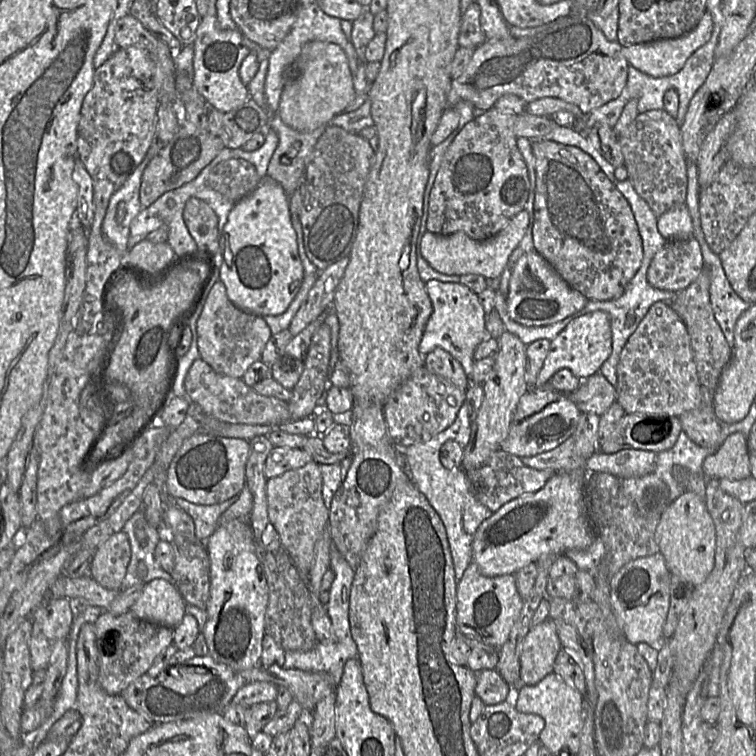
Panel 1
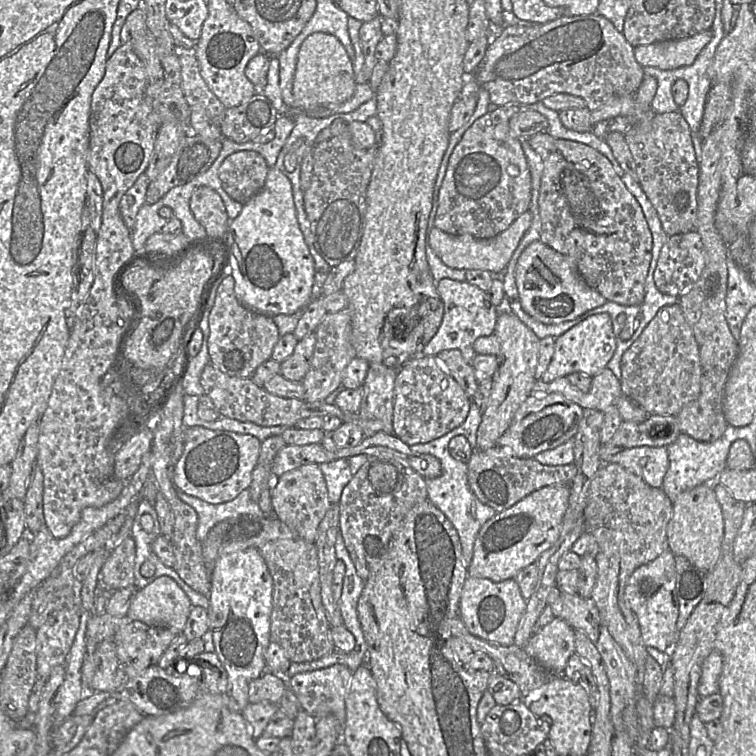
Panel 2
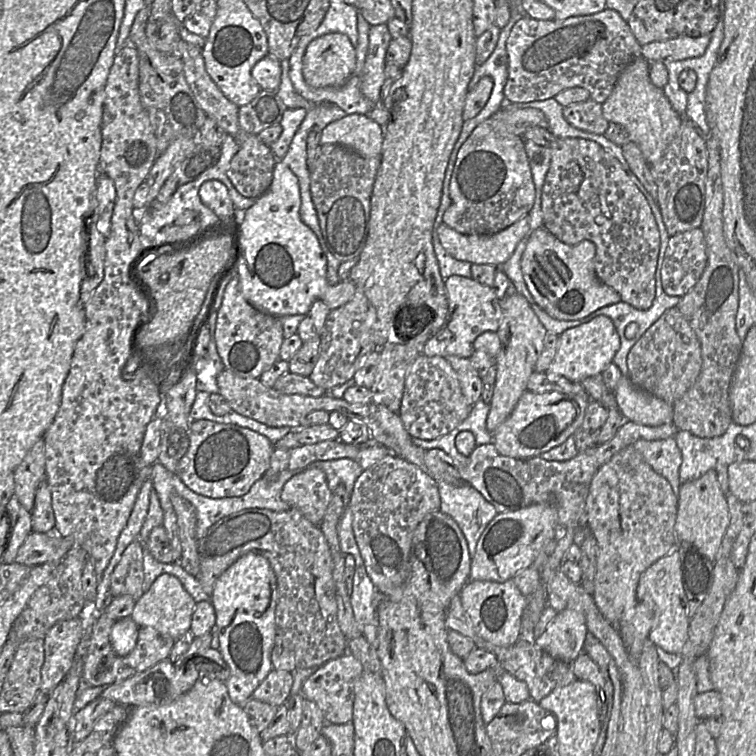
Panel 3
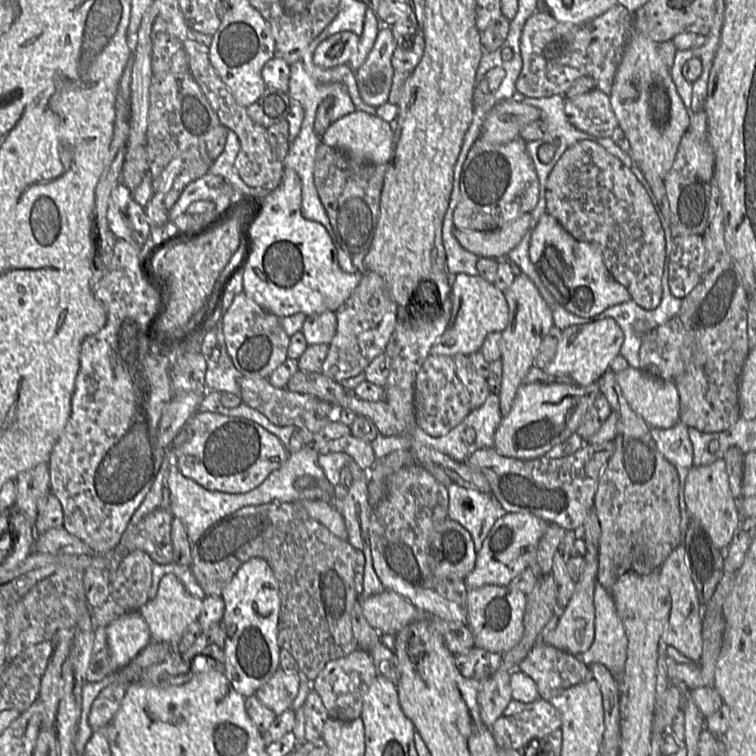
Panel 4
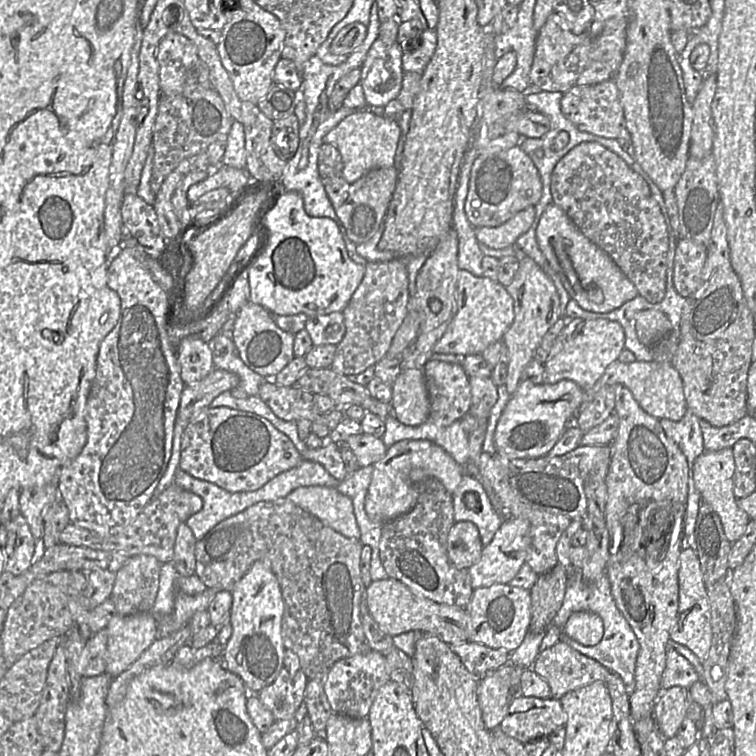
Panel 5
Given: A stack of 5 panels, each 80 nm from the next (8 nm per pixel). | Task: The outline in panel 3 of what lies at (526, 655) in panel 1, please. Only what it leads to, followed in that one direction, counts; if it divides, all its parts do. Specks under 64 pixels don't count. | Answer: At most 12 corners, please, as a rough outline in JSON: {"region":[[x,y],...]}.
{"region":[[566,608],[534,643],[572,662],[583,652],[583,612]]}

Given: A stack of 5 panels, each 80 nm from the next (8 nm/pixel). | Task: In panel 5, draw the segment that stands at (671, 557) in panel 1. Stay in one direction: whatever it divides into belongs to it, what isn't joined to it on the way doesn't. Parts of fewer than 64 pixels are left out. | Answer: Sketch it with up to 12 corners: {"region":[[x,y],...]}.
{"region":[[732,448],[704,451],[692,480],[719,515],[727,539],[745,532],[749,516],[737,504]]}

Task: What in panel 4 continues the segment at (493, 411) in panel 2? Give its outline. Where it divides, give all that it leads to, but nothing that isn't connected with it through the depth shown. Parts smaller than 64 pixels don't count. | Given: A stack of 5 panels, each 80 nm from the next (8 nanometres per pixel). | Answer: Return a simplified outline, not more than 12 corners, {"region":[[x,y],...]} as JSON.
{"region":[[525,273],[504,291],[502,417],[554,326],[551,308]]}

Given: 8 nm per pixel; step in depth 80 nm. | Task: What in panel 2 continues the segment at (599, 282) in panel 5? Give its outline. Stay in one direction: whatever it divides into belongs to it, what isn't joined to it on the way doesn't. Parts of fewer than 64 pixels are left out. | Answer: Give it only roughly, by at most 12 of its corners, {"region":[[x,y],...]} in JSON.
{"region":[[540,240],[518,258],[520,309],[543,324],[607,302]]}

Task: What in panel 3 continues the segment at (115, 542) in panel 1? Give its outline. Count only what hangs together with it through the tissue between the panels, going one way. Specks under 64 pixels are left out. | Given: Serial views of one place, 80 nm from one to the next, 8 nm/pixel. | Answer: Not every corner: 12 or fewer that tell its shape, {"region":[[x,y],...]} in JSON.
{"region":[[134,540],[111,574],[111,596],[144,594],[143,547]]}

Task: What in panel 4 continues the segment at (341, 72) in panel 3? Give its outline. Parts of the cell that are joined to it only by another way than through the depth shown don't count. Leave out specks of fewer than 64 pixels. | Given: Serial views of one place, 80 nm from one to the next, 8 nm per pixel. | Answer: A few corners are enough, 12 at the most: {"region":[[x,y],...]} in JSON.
{"region":[[341,31],[323,40],[313,63],[330,69],[349,64],[360,36]]}

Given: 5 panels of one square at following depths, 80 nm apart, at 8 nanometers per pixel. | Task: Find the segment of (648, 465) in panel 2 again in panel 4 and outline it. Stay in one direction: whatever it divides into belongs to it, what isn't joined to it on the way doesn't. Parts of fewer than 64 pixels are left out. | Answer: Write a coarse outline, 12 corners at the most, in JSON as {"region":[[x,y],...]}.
{"region":[[688,428],[651,429],[658,450],[677,469],[682,488],[693,466]]}

